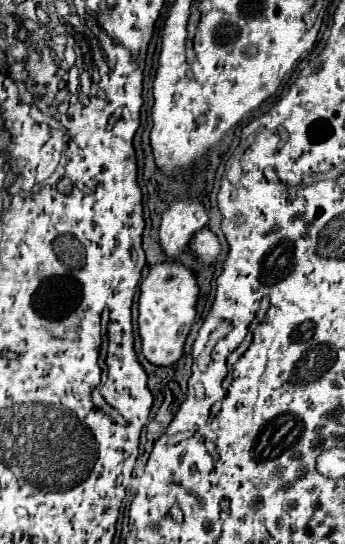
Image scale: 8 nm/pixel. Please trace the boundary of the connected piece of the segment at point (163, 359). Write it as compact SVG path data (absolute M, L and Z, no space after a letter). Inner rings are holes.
M158 262L140 284L138 300L138 326L144 356L156 366L172 366L184 350L184 340L192 328L198 302L196 274L182 262Z

